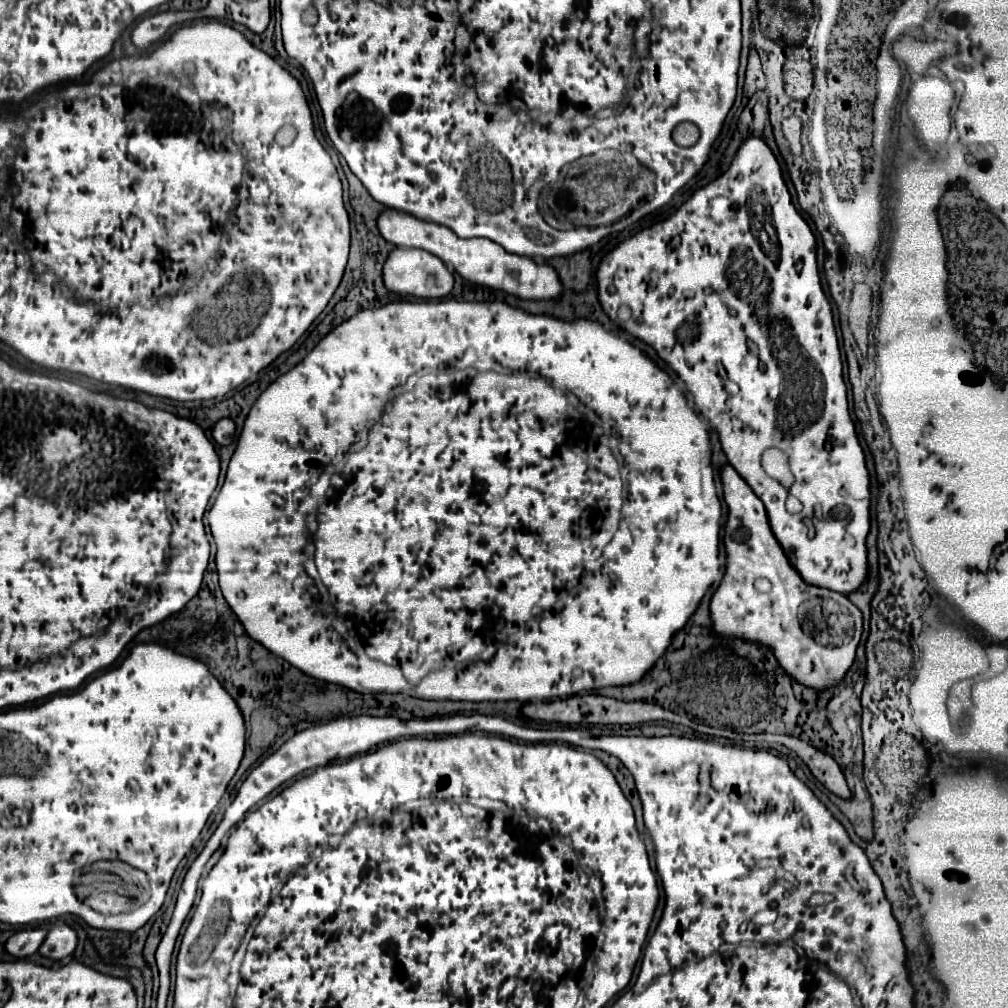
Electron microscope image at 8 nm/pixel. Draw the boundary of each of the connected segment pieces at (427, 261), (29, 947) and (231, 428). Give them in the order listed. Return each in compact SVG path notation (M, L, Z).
M393 248L383 264L385 288L395 294L409 294L417 298L443 298L453 288L453 274L447 266L427 250L415 248Z
M43 926L25 928L25 930L13 934L7 940L5 950L15 958L27 958L27 956L31 956L31 954L35 954L39 950L39 946L45 940L45 936L47 936L47 930Z
M223 418L219 420L215 426L213 426L213 440L221 446L227 446L231 440L233 440L233 434L235 434L235 422L231 418Z

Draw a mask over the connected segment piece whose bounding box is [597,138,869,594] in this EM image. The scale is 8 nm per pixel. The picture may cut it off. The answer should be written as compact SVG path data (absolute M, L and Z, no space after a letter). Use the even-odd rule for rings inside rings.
M747 138L741 148L735 154L733 164L729 170L707 184L705 188L697 190L689 202L685 202L671 218L665 222L659 222L647 230L641 230L639 234L623 240L613 252L605 256L597 270L597 284L599 284L599 302L603 310L609 314L613 322L617 322L621 328L625 328L631 336L641 338L645 344L653 346L661 360L665 360L683 380L687 392L691 394L699 414L717 430L723 452L729 458L729 464L739 472L739 476L753 488L753 492L763 500L771 528L787 552L787 558L803 580L807 584L819 584L823 588L831 588L841 594L849 594L857 590L865 580L867 580L867 548L865 548L865 538L869 534L869 472L865 468L865 454L859 446L857 434L855 434L855 424L849 416L849 404L847 404L847 386L843 382L843 366L841 366L841 352L839 352L839 342L837 342L837 332L833 326L833 314L831 314L831 304L827 296L823 294L821 288L821 278L817 270L817 254L815 254L815 236L807 222L801 218L801 214L795 210L791 204L789 190L785 186L781 168L771 152L771 148L761 140L761 138ZM621 308L629 308L629 318L619 318ZM779 446L781 450L789 452L791 466L793 466L793 476L795 484L787 490L783 488L777 480L769 478L763 468L761 468L761 454L765 448ZM787 496L795 496L801 504L803 510L793 514L785 508Z

